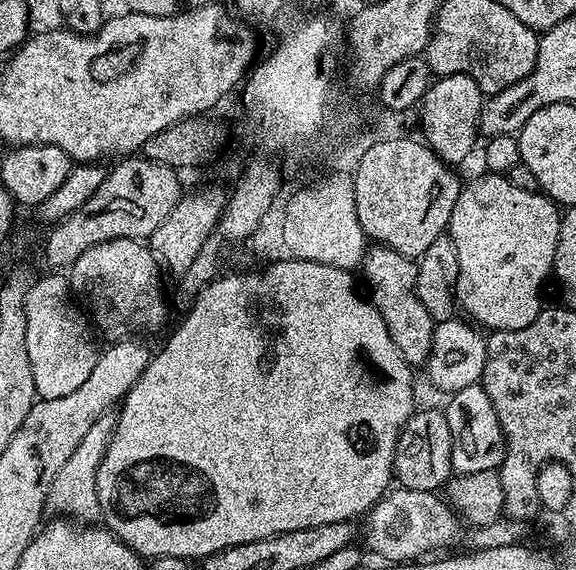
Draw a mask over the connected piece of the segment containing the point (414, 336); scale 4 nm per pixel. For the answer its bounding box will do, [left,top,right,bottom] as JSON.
[362,244,434,367]

